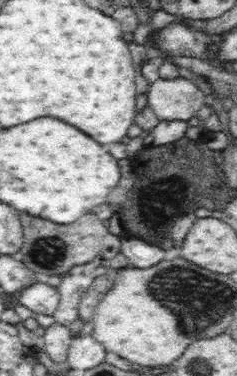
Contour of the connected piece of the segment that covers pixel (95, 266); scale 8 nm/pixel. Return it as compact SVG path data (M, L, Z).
M95 257L93 261L76 265L61 275L62 280L56 287L60 293L60 304L53 313L54 323L69 327L79 315L79 299L93 285L95 279L106 275L110 260Z

